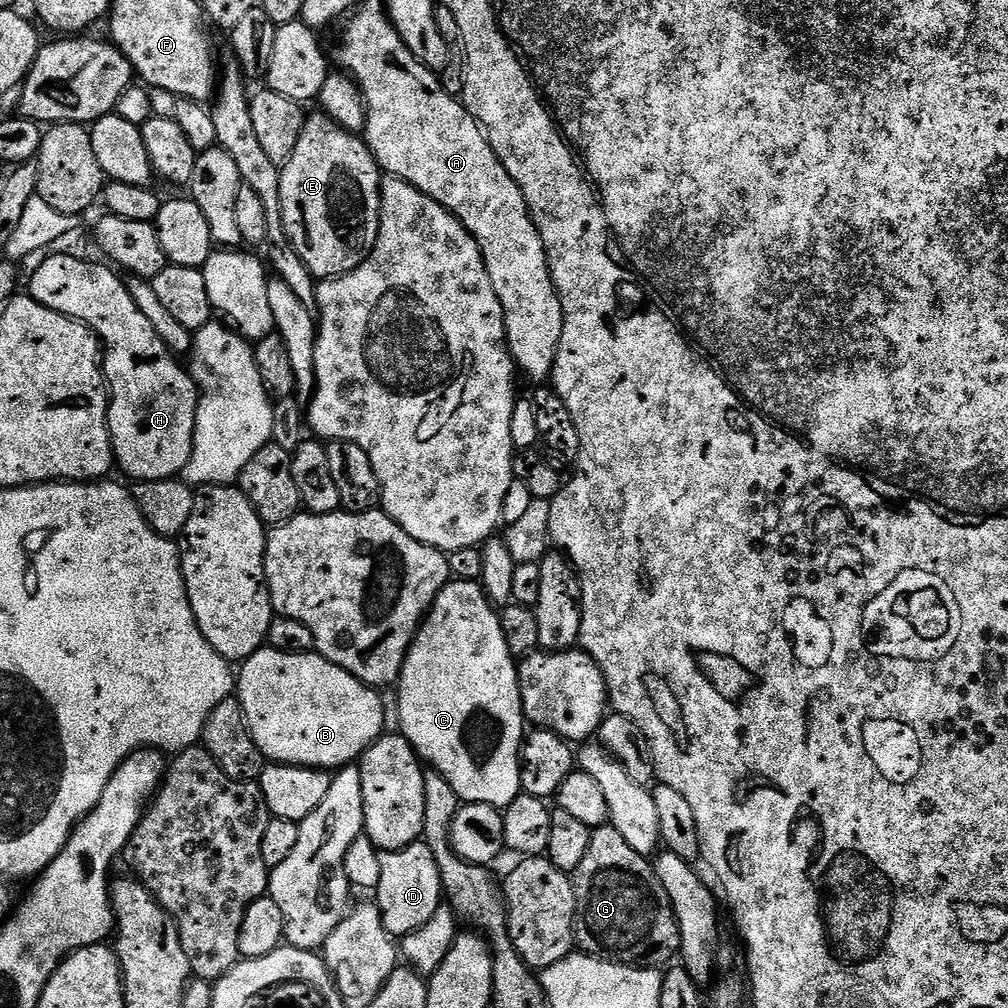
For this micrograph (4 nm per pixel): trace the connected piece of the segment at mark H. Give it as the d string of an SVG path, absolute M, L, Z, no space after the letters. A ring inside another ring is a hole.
M45 255L40 265L32 272L32 277L28 280L27 295L31 296L42 306L46 306L50 310L54 310L63 316L69 316L72 320L79 320L80 323L92 329L93 333L98 337L102 348L102 367L106 377L106 387L110 393L108 402L108 432L112 435L112 450L114 453L115 463L128 476L133 476L133 481L141 480L170 480L179 477L184 471L186 462L190 462L190 454L192 453L192 443L194 442L194 430L196 429L196 407L200 404L200 393L196 386L196 381L192 379L191 371L187 367L184 368L179 359L172 355L172 351L162 342L162 338L158 338L158 334L154 330L154 326L150 326L150 321L146 319L146 314L142 314L142 310L138 310L138 306L134 306L134 298L128 293L128 285L122 279L119 280L115 276L117 273L113 271L107 263L91 264L88 260L79 260L76 256L48 256Z

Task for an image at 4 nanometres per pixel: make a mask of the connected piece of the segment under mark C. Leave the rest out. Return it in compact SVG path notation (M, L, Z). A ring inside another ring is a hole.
M449 579L448 585L436 596L435 602L428 609L416 636L412 639L411 646L404 659L400 671L398 689L400 688L400 728L399 731L412 744L417 756L425 765L431 766L440 772L450 786L460 795L461 801L470 804L489 804L501 810L513 804L522 794L520 787L520 750L524 747L526 739L526 721L522 694L520 693L520 674L518 671L517 657L512 655L510 646L506 646L506 634L501 613L497 611L488 595L484 592L484 585L475 580Z

